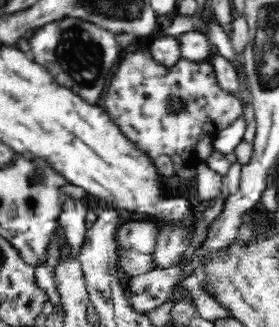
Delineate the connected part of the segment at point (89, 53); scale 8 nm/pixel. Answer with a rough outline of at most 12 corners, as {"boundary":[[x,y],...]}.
{"boundary":[[71,17],[38,27],[33,61],[89,104],[124,52]]}

